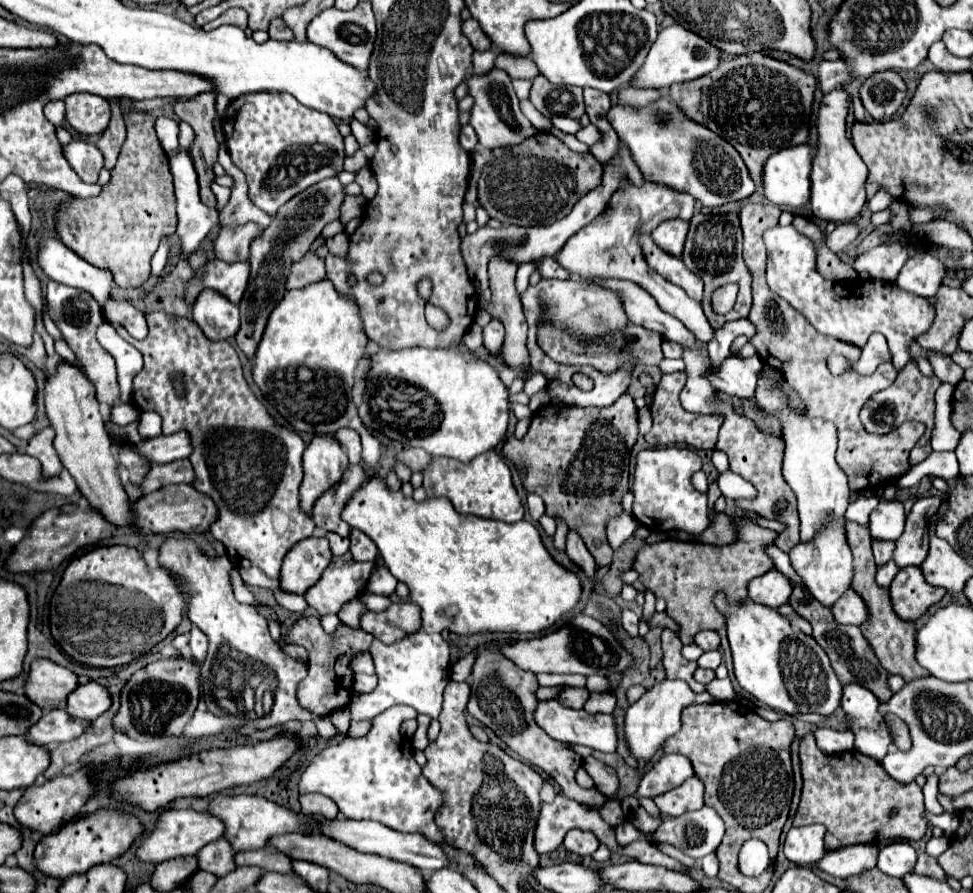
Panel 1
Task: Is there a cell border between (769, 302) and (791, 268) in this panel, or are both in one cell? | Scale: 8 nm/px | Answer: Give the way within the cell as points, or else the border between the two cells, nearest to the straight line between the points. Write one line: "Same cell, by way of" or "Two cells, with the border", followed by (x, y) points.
Two cells, with the border (779, 225), (776, 228), (767, 230), (764, 235), (767, 251), (767, 284), (773, 292), (776, 292), (781, 298), (789, 302), (817, 330)

